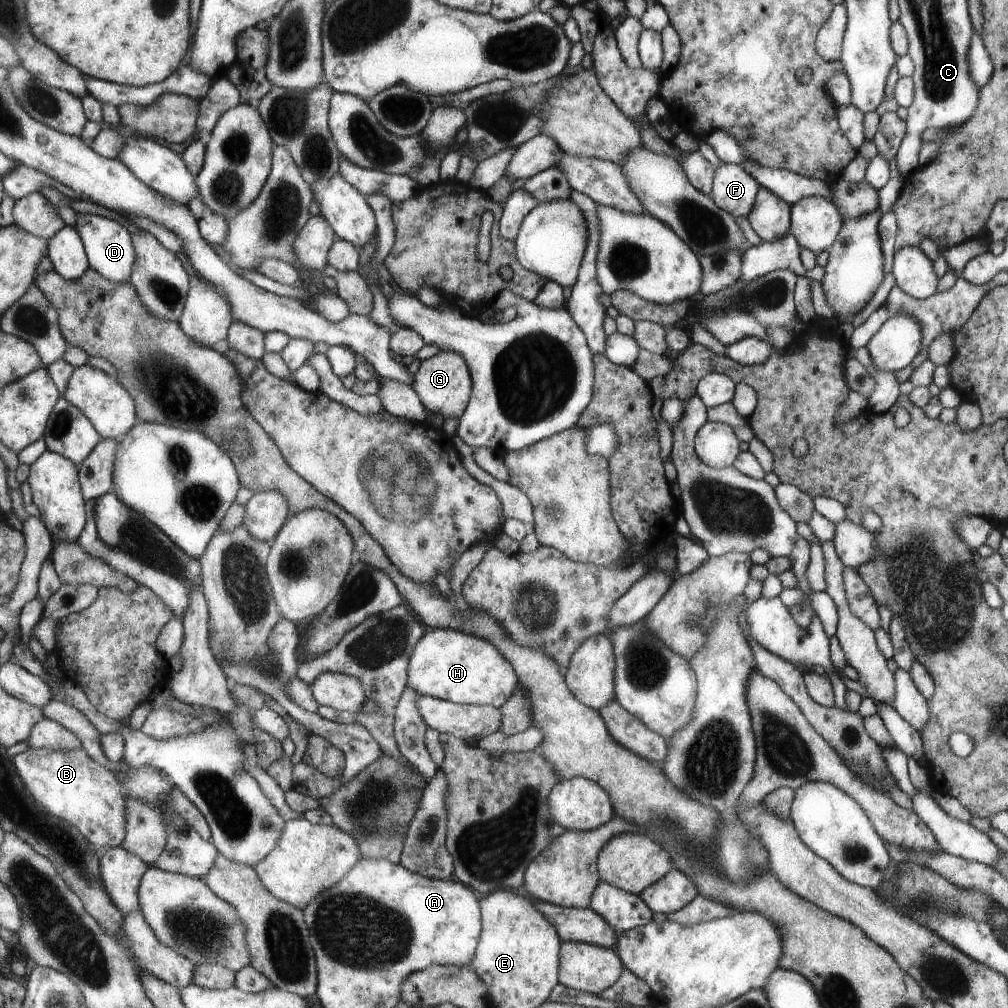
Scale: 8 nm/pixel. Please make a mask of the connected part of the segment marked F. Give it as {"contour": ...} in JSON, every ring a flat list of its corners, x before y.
{"contour":[[721,163,714,173,710,195,728,214,744,218,755,208,761,188,743,166]]}

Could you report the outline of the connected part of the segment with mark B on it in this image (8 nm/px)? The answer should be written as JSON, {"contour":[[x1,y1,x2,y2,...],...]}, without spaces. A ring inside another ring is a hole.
{"contour":[[29,748,14,757,16,766,42,810,78,826,100,850,122,847,128,836,128,796,111,768,97,763,84,750,54,751]]}

